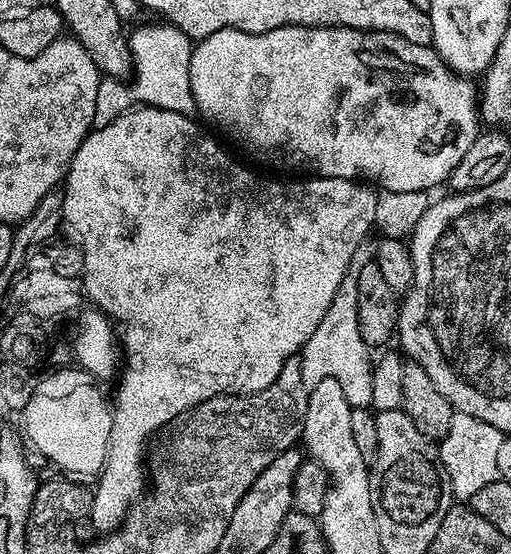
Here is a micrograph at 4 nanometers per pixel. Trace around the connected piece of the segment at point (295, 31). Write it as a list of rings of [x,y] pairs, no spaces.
[[[290,25],[257,35],[227,27],[199,40],[193,46],[190,57],[190,87],[194,89],[199,118],[209,119],[222,134],[229,135],[246,154],[253,155],[264,163],[273,163],[276,167],[288,167],[293,159],[298,166],[309,167],[312,170],[309,172],[326,179],[367,181],[377,188],[398,193],[428,193],[432,191],[431,187],[436,187],[439,183],[447,184],[451,180],[455,166],[458,165],[458,161],[462,161],[462,157],[466,157],[466,149],[474,145],[482,127],[482,120],[478,114],[478,87],[472,82],[471,78],[457,74],[449,68],[431,45],[411,43],[409,39],[385,31],[359,31],[349,27]]]

